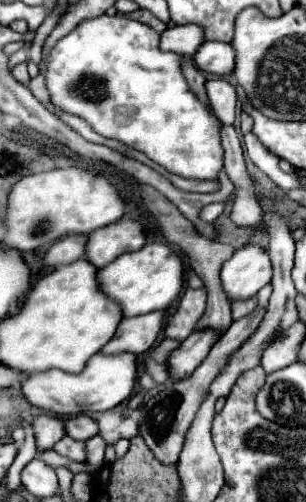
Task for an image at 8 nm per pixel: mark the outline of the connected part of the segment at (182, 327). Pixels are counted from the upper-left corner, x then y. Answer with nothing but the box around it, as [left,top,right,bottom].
[165,288,207,340]

